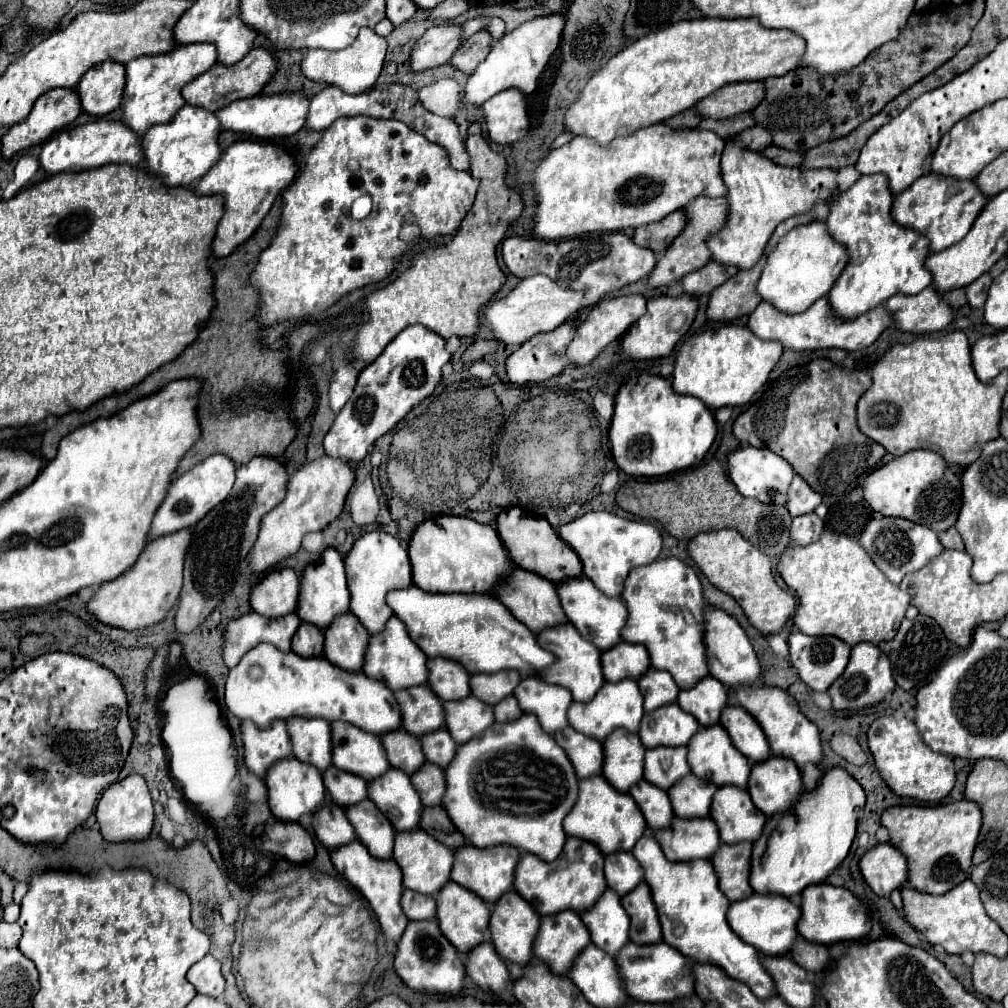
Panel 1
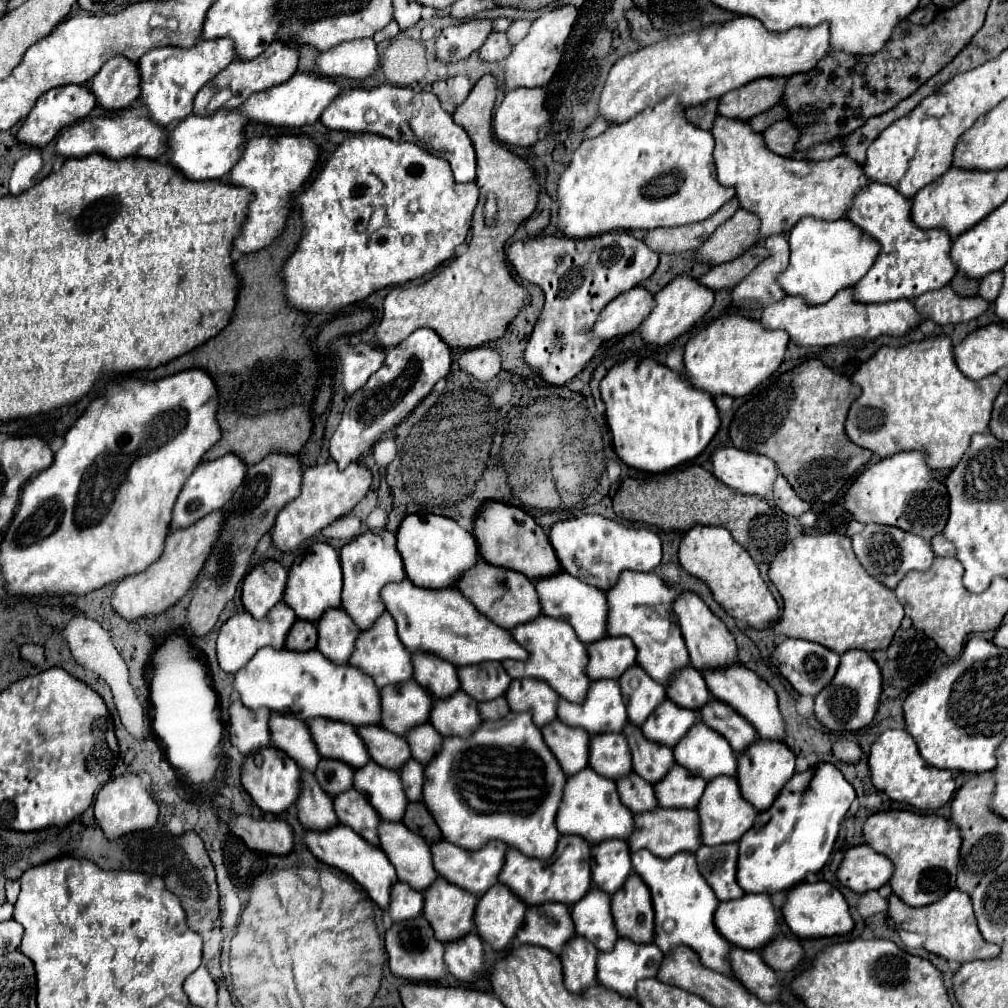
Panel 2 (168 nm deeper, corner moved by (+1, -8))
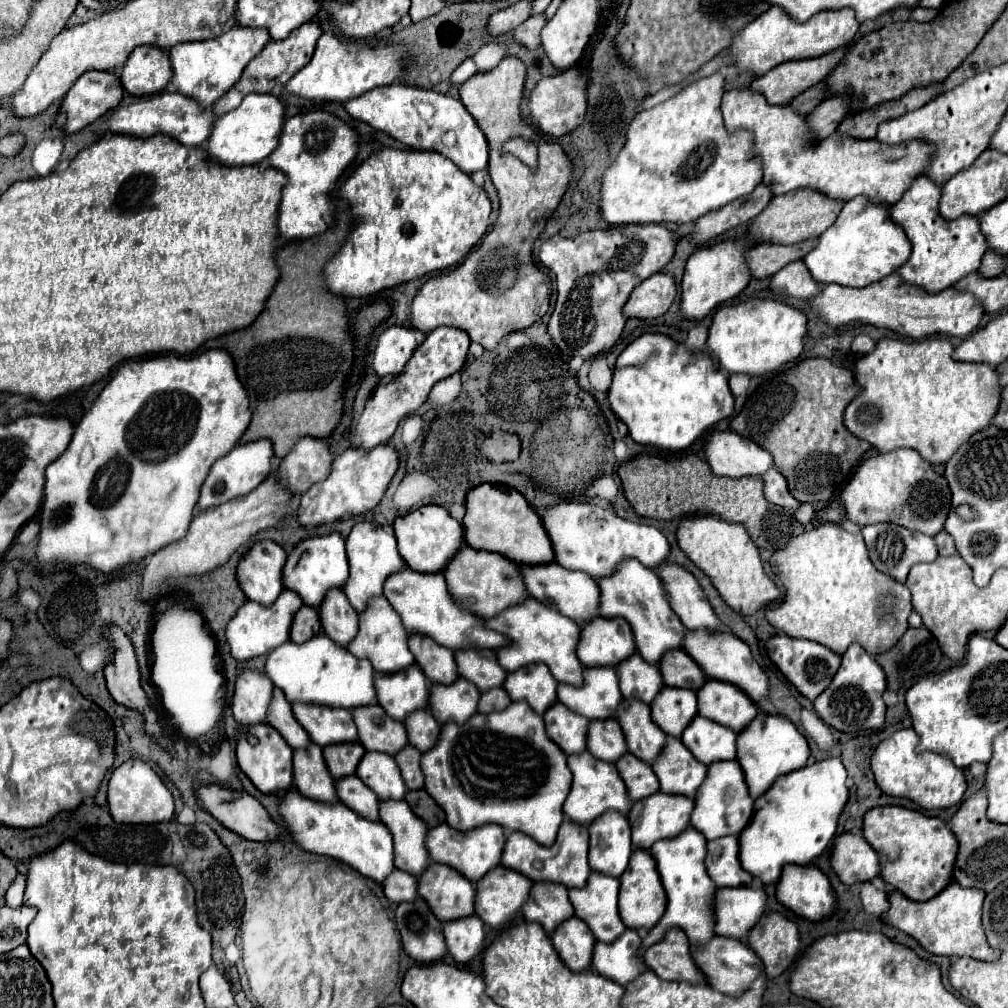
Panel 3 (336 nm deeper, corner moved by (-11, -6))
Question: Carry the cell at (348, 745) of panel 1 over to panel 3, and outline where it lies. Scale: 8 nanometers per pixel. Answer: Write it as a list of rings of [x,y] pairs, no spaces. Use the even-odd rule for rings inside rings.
[[[293,702],[293,712],[299,724],[303,724],[305,732],[311,736],[311,740],[321,746],[359,740],[357,728],[349,710],[329,708],[321,704]]]

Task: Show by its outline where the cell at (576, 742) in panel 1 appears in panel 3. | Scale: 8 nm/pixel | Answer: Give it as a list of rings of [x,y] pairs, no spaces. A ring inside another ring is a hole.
[[[555,702],[551,708],[547,708],[543,720],[547,726],[547,736],[551,736],[551,740],[555,740],[565,754],[579,754],[587,748],[587,718]]]

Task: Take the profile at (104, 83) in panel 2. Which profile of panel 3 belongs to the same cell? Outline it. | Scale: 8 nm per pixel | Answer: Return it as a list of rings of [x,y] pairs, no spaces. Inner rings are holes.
[[[139,46],[131,52],[123,72],[121,82],[123,88],[135,96],[159,94],[169,84],[173,72],[169,64],[169,56],[159,46]]]

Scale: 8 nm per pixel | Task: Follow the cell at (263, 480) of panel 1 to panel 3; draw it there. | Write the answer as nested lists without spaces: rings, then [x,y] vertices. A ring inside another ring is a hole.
[[[305,436],[295,444],[291,454],[283,458],[283,464],[275,474],[293,494],[303,494],[311,484],[329,476],[333,458],[335,456],[325,440]]]

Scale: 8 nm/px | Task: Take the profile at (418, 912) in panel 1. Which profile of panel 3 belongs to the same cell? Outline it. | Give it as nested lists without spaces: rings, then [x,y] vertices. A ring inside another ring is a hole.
[[[393,868],[393,872],[383,880],[383,890],[389,902],[411,902],[417,898],[417,880],[399,868]]]

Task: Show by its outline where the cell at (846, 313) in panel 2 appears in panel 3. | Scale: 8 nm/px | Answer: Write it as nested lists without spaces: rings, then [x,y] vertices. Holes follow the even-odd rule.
[[[891,274],[865,288],[845,288],[839,284],[827,284],[815,298],[809,300],[809,304],[817,312],[817,316],[831,326],[859,320],[865,324],[895,330],[909,338],[925,338],[931,334],[949,334],[965,338],[977,328],[981,316],[985,314],[983,304],[971,292],[957,292],[953,288],[947,288],[943,292],[929,294],[923,288],[905,284],[899,274]]]

